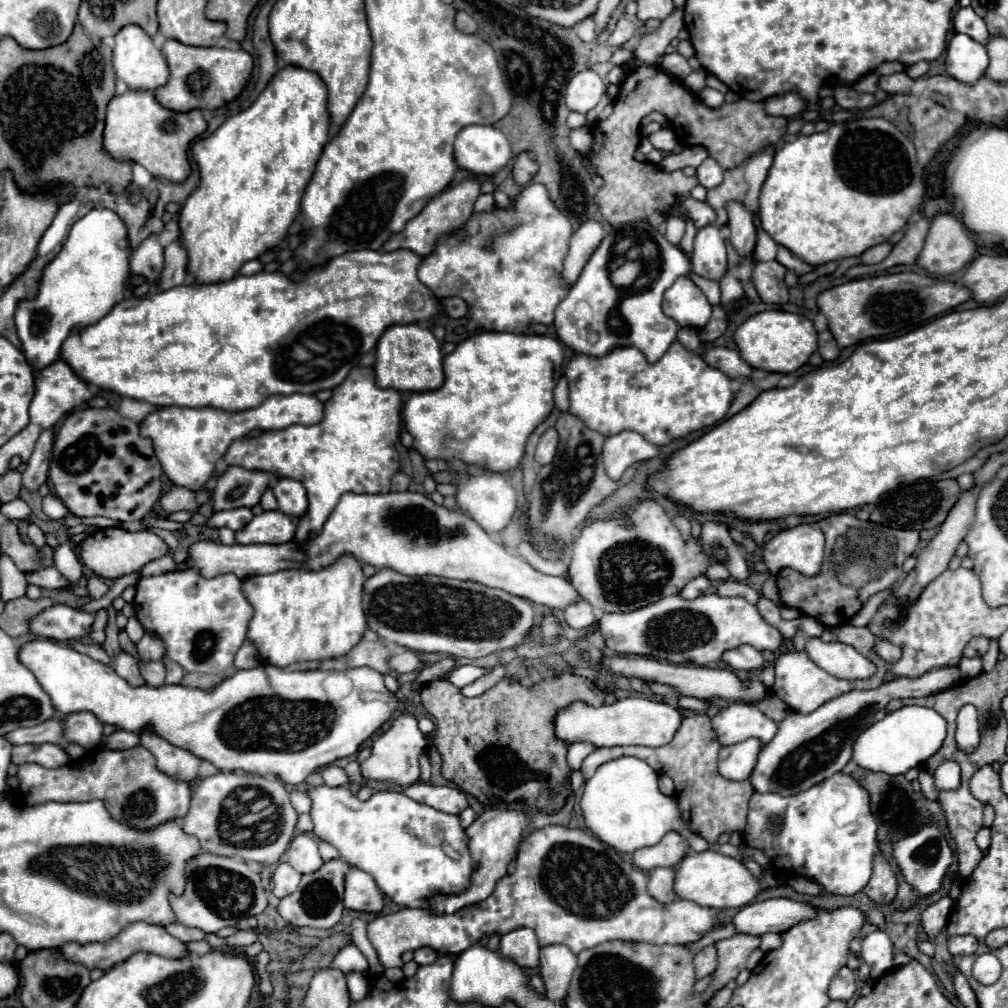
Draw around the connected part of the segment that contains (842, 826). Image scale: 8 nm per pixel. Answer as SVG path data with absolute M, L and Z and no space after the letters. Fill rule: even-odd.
M836 774L824 784L816 784L808 792L800 792L796 796L776 796L776 794L760 794L756 792L750 800L748 826L742 832L742 838L748 846L760 848L768 858L772 868L786 870L792 874L814 880L826 888L830 894L856 894L860 892L872 875L873 860L879 851L877 841L878 820L874 820L868 804L868 792L860 788L860 784L846 774ZM772 816L784 818L784 828L780 834L772 834L766 826L766 820Z

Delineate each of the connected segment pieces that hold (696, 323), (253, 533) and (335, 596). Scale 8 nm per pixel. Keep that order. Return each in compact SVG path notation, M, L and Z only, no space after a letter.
M680 276L664 294L664 314L682 328L702 330L710 320L712 306L690 276Z
M262 512L260 516L254 516L252 522L248 522L242 530L236 532L238 544L284 544L294 538L296 522L278 512Z
M350 554L318 572L284 570L244 580L242 594L254 608L248 640L256 646L262 662L286 668L348 654L368 628L362 610L364 580L360 562Z

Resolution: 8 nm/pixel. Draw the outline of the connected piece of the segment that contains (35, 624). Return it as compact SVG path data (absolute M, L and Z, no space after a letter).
M64 604L52 606L30 620L30 632L58 642L76 642L88 634L96 612L82 612Z

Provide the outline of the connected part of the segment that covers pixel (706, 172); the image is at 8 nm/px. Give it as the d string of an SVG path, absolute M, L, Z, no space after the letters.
M706 158L698 168L696 168L696 178L704 188L714 188L724 180L724 168L714 160Z

